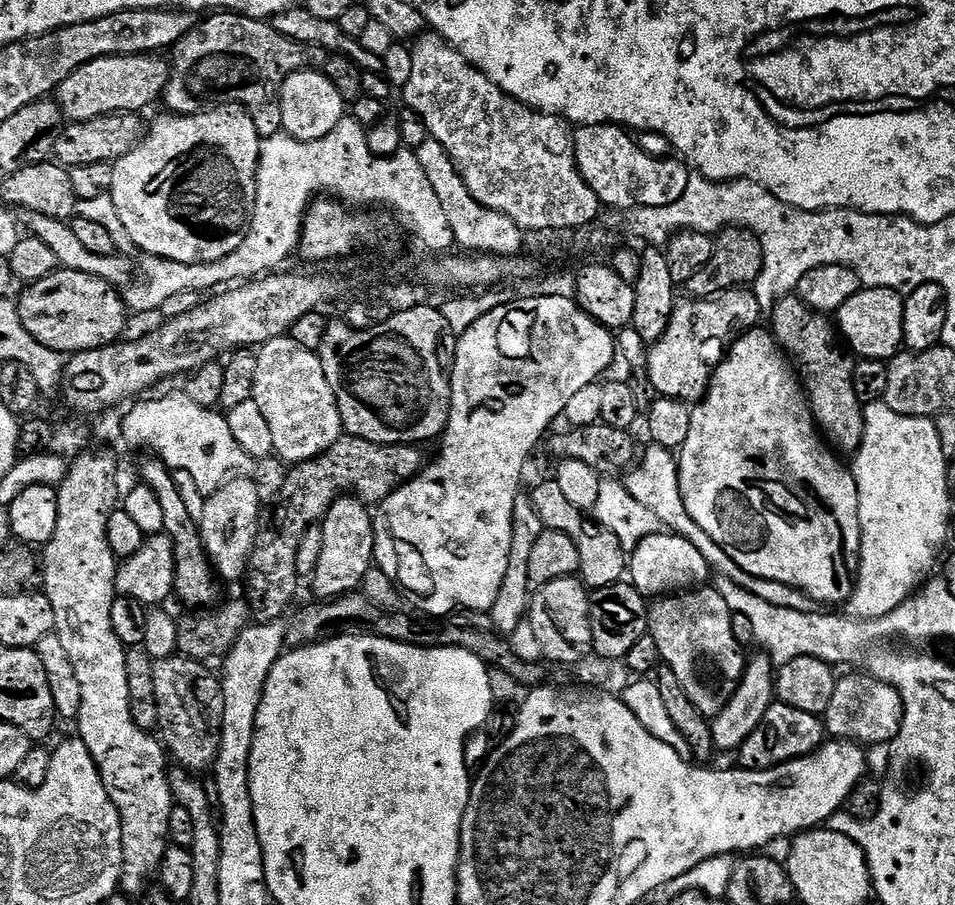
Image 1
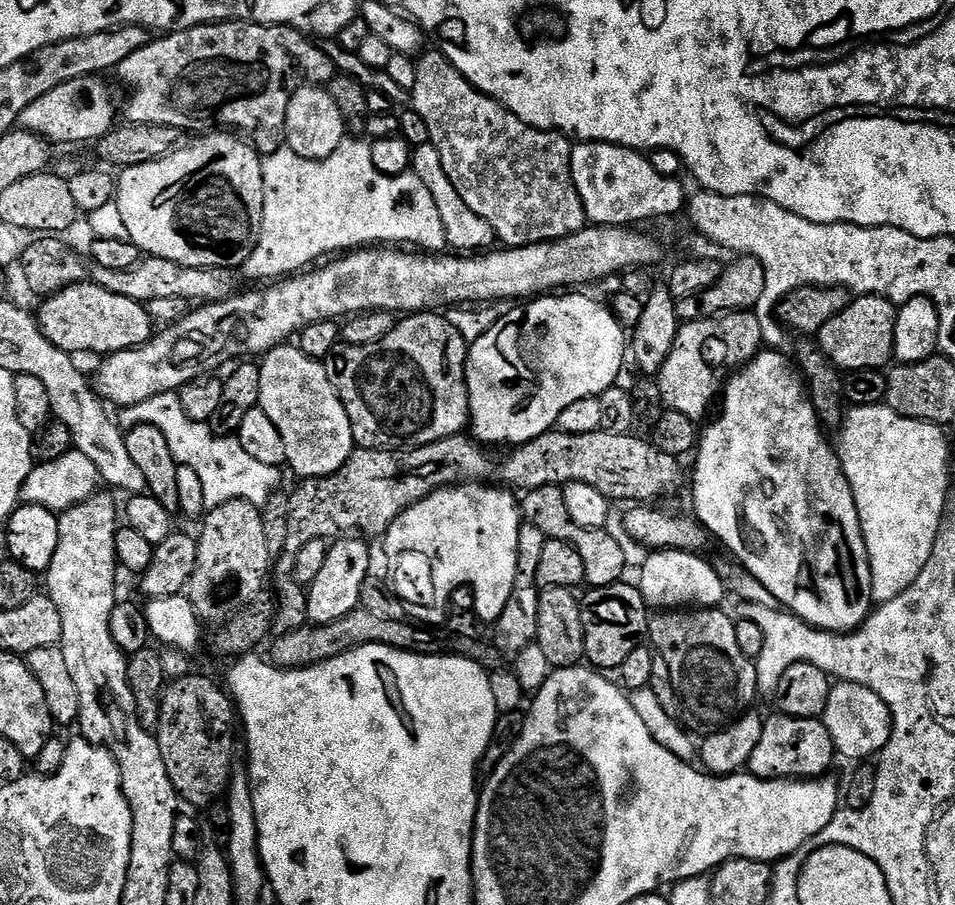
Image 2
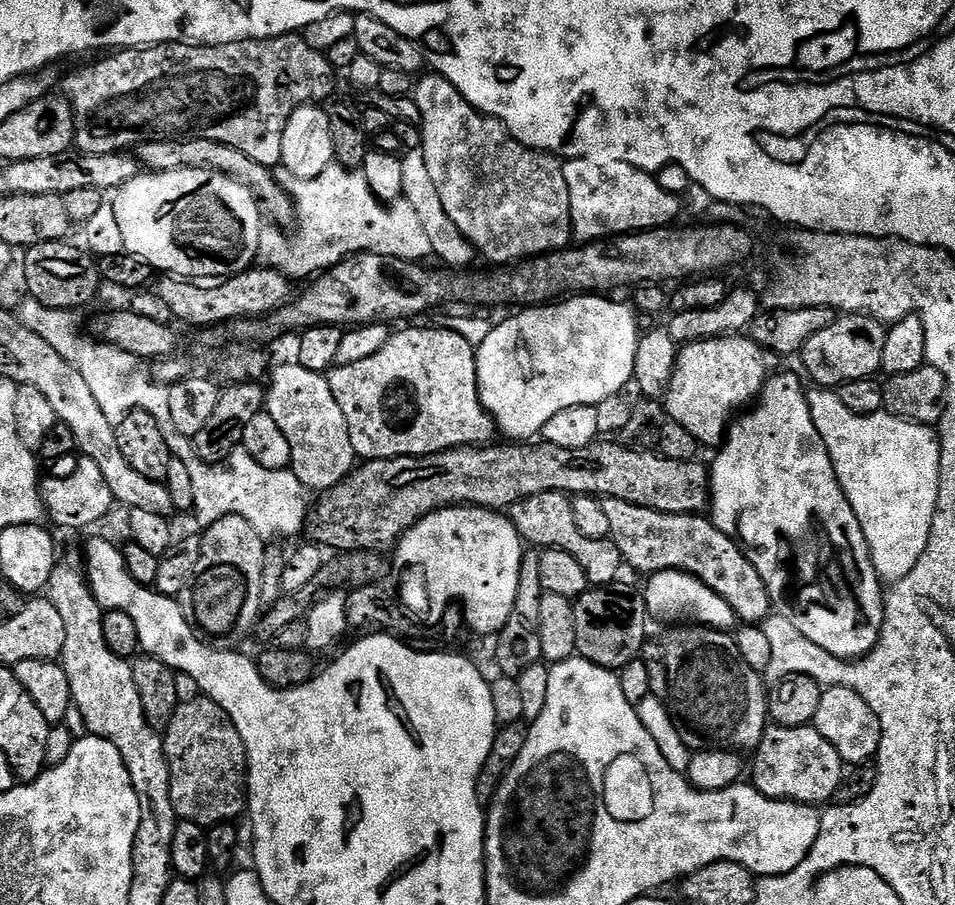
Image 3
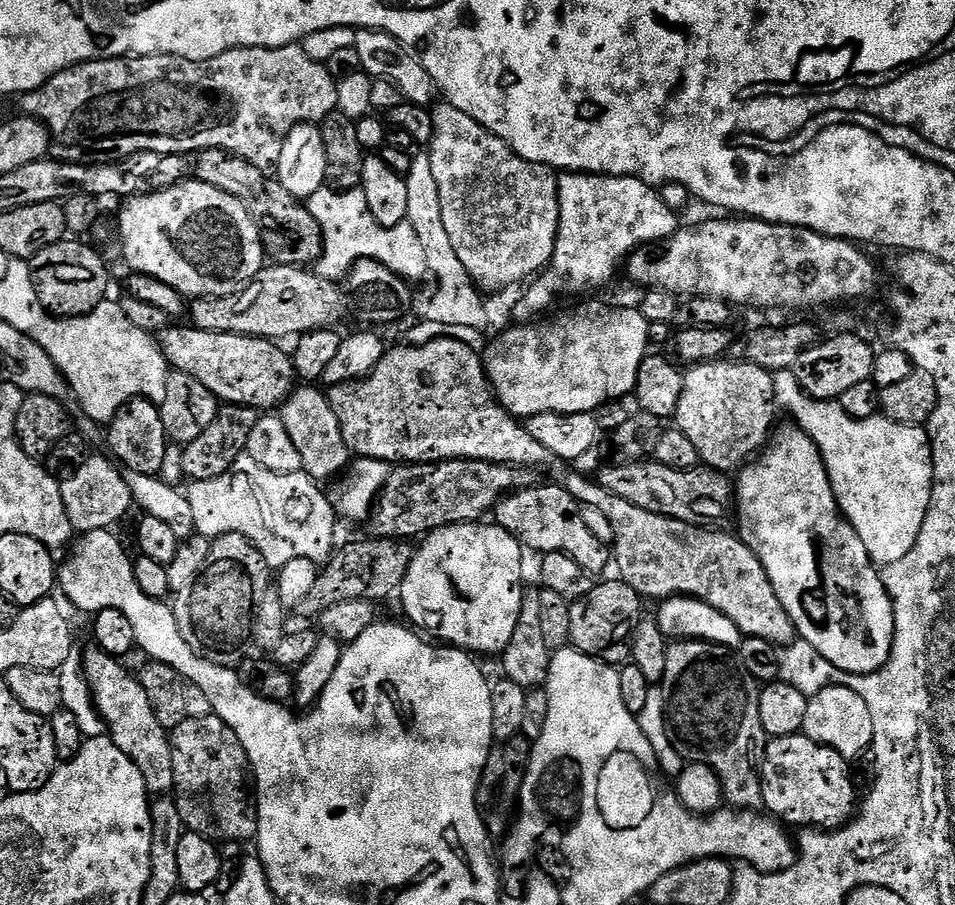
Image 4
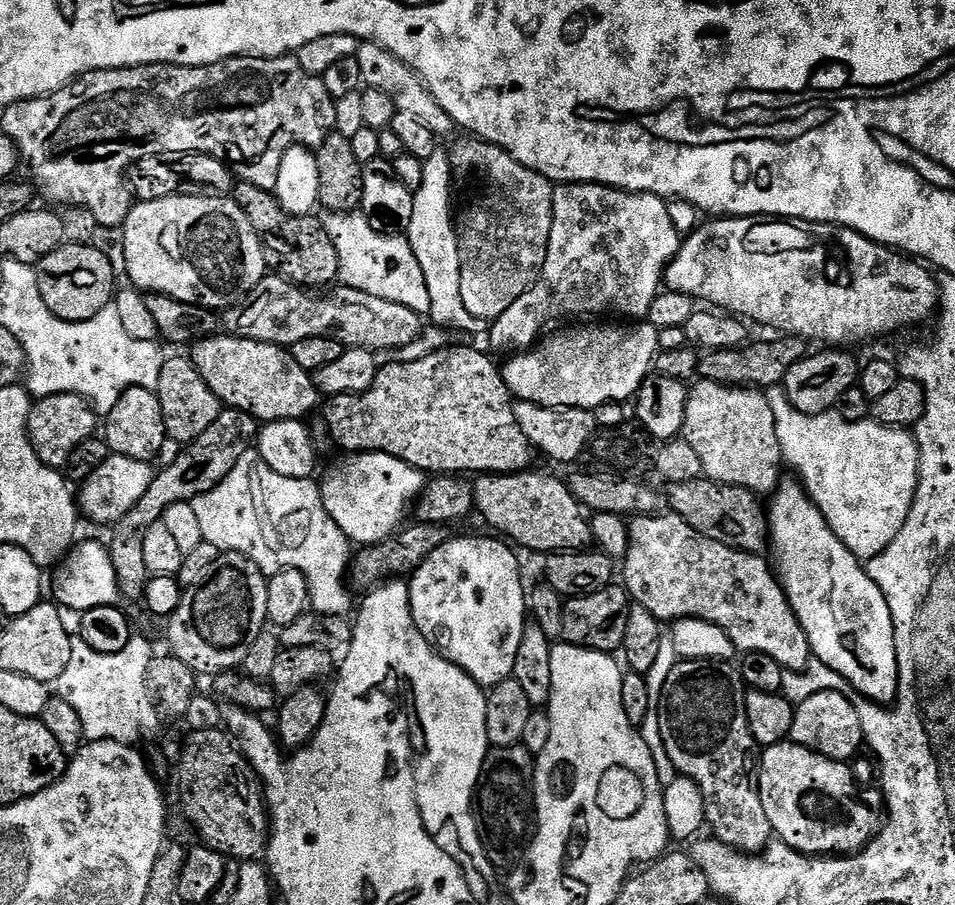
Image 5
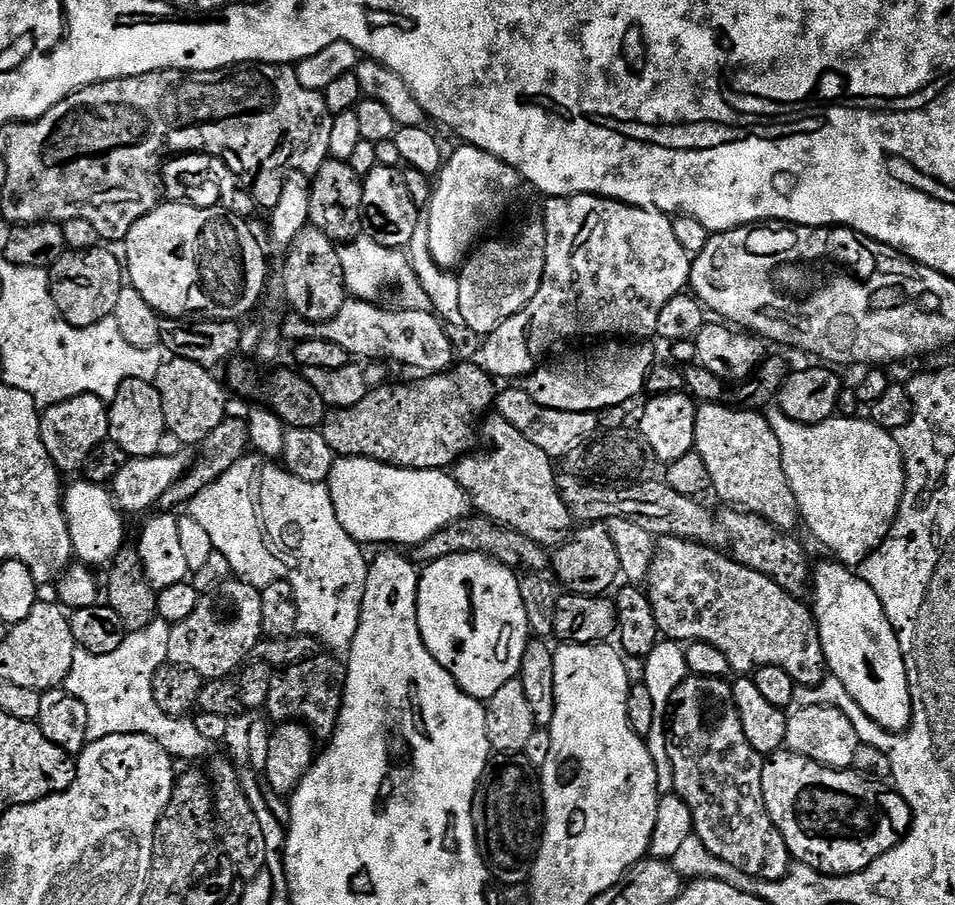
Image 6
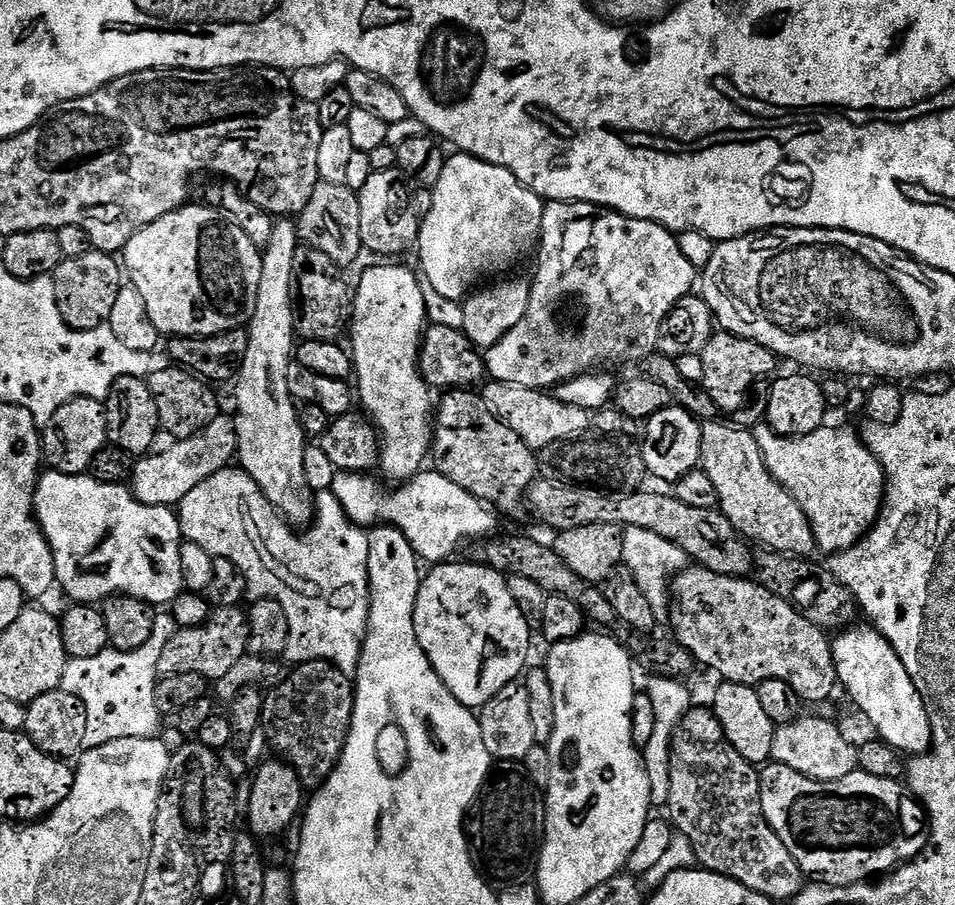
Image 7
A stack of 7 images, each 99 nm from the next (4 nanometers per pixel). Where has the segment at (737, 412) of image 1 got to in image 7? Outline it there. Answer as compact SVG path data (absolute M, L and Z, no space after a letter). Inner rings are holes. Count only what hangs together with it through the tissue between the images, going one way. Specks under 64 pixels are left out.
M872 626L867 627L849 627L837 635L841 635L840 637L835 637L832 640L832 657L836 663L836 679L842 685L842 688L848 691L849 698L860 707L861 714L876 727L875 735L879 739L901 754L923 754L929 751L932 746L930 718L926 714L924 699L918 694L910 674L906 674L906 666L902 666L898 654L890 646L890 642L884 636L883 631Z

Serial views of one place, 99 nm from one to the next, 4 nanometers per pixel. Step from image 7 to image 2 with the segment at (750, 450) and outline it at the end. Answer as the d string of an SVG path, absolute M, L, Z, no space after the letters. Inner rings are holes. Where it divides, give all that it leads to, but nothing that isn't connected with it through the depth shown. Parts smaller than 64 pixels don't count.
M752 310L681 323L674 338L674 350L670 350L670 358L666 358L666 366L662 366L658 377L663 407L669 412L686 414L691 420L703 421L712 399L721 395L729 375L749 364L764 347L762 326Z

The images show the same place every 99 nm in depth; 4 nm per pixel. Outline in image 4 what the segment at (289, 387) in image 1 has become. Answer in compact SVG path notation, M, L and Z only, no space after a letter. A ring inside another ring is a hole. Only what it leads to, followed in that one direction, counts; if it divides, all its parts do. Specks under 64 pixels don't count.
M310 384L300 387L285 400L280 410L281 420L302 457L302 470L317 482L325 482L328 478L335 479L352 460L352 453L346 446L345 436L342 434L341 423L338 422L336 411L322 390L320 392Z

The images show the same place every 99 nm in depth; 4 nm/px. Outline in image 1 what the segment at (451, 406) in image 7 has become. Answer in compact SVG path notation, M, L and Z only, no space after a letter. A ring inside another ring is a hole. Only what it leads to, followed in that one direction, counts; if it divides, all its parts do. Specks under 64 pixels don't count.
M555 478L544 480L536 489L530 492L534 510L538 510L538 518L542 518L545 529L549 532L561 532L566 538L574 541L578 546L578 558L580 559L579 579L583 580L589 589L609 587L611 584L619 584L626 576L626 548L625 545L610 534L595 519L589 518L585 513L579 512L567 501L568 492L563 488L561 481Z

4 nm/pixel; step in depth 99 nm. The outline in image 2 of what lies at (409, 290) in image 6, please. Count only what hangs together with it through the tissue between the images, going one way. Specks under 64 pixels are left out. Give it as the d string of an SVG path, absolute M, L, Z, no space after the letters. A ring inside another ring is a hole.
M345 138L338 150L334 150L334 154L325 160L307 160L294 154L294 150L287 146L282 146L274 154L263 157L262 178L262 226L258 242L242 269L245 281L275 282L299 273L333 254L356 250L361 246L415 246L428 254L440 254L449 247L446 226L442 226L442 214L438 214L434 194L430 194L426 182L422 182L422 178L418 178L411 170L400 176L382 174L378 166L374 166L372 146L367 139Z

